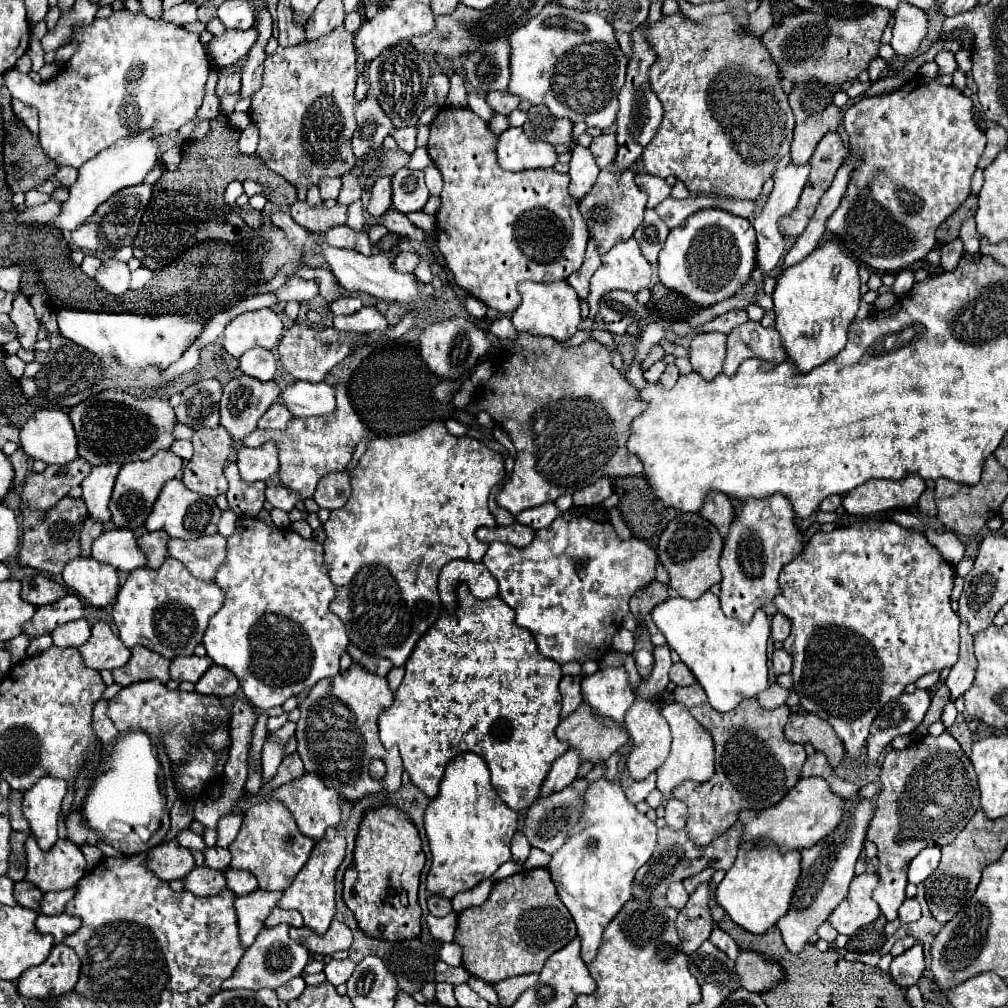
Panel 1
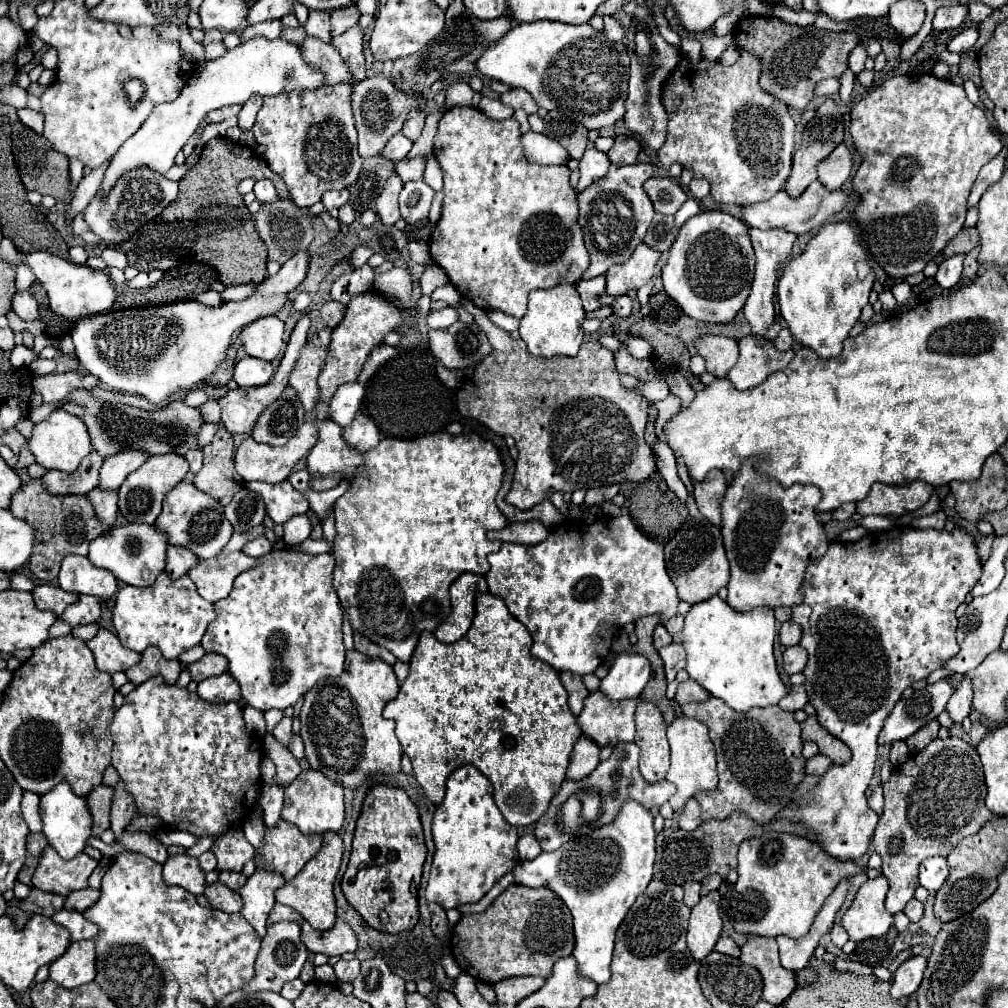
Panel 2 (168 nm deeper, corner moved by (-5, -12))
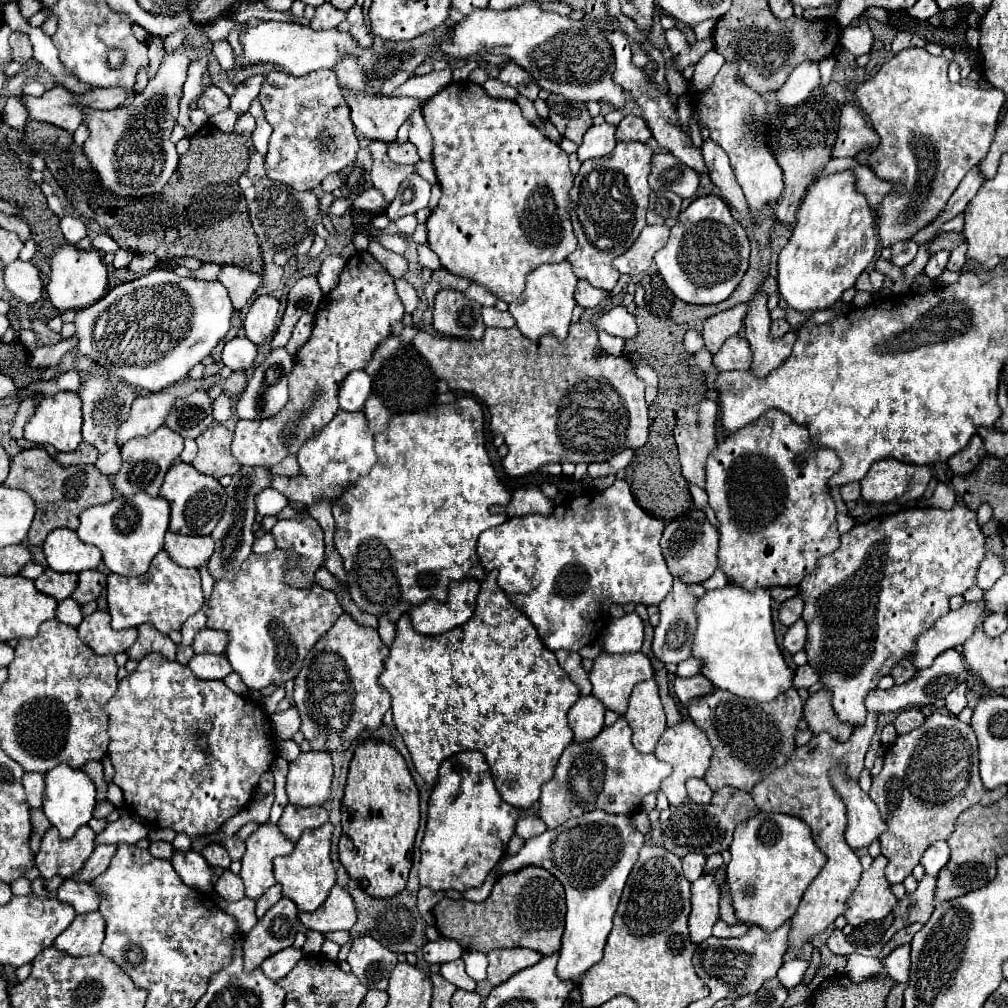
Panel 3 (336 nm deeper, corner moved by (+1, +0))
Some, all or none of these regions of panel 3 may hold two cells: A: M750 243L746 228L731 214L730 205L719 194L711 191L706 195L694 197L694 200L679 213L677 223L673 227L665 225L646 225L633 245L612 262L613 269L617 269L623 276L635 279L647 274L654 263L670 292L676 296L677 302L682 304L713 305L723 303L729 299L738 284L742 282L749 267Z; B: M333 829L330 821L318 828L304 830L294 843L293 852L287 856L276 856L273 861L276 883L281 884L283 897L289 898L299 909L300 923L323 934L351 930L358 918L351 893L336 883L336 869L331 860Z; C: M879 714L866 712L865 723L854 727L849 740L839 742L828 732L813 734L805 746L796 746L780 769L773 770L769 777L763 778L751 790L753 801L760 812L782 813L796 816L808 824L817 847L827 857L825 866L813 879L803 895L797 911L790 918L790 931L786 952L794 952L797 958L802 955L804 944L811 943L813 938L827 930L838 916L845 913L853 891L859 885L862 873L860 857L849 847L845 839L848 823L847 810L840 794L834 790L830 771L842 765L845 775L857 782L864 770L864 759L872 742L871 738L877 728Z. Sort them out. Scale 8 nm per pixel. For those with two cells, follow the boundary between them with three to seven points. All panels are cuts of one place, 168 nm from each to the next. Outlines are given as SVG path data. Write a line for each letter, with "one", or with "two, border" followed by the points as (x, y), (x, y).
A: two, border (670, 227), (666, 244), (654, 255), (654, 262)
B: two, border (335, 882), (330, 887), (324, 900), (313, 911), (300, 911)
C: one

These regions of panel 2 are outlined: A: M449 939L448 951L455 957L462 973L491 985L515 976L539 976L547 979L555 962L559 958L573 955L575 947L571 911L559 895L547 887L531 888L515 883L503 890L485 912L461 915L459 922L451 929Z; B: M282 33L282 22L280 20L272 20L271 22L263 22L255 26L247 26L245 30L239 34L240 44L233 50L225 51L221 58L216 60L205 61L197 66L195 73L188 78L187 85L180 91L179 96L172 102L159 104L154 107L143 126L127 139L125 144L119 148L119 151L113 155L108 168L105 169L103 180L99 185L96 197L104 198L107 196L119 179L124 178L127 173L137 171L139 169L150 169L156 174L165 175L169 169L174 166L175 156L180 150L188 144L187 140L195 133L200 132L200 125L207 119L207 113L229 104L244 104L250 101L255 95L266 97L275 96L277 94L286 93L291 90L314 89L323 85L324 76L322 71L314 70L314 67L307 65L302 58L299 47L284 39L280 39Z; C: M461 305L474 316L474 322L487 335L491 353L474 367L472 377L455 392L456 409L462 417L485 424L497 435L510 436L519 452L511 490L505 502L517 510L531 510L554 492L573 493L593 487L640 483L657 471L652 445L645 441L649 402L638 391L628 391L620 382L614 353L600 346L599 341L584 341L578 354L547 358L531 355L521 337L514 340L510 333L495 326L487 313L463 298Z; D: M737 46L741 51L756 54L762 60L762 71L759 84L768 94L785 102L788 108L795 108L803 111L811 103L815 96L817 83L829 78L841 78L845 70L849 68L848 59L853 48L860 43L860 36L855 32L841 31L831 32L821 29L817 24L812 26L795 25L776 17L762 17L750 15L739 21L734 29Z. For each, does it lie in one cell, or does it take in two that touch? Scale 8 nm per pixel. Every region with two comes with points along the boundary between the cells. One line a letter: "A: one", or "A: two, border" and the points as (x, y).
A: one
B: two, border (279, 39), (254, 37), (240, 43)
C: one
D: one

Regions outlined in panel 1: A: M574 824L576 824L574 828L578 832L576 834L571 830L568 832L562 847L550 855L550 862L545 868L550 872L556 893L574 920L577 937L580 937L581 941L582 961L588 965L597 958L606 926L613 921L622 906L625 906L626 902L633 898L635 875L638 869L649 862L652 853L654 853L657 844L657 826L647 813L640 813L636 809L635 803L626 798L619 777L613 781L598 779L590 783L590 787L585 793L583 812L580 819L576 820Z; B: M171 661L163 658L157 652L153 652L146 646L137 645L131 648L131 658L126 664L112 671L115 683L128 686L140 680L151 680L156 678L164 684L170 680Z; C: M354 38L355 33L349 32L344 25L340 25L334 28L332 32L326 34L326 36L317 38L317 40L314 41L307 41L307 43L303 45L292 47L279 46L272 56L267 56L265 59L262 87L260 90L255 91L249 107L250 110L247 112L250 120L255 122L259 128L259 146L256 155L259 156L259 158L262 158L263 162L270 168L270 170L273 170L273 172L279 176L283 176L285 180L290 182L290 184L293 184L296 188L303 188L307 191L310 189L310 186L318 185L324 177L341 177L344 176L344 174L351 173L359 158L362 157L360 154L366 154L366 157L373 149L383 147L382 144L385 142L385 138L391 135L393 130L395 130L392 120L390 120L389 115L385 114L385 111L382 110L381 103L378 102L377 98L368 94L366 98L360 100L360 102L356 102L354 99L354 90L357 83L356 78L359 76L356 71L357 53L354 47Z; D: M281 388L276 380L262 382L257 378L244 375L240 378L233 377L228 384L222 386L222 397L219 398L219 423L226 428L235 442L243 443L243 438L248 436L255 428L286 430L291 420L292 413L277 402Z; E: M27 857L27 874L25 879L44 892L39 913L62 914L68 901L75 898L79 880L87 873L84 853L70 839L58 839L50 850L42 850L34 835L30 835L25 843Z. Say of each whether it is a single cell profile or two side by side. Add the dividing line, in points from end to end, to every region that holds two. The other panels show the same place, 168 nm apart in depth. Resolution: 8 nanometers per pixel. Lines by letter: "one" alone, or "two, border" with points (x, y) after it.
A: one
B: one
C: two, border (355, 101), (353, 106), (354, 129), (350, 142), (352, 152), (358, 158)
D: two, border (276, 400), (257, 421), (257, 426)
E: two, border (76, 887), (60, 889), (44, 892)

